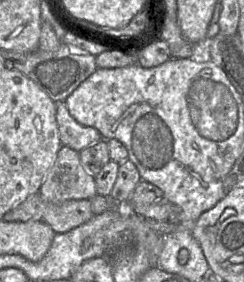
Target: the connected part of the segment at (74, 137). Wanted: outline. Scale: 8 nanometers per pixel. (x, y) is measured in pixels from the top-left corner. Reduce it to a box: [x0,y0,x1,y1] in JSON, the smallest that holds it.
[56,101,102,152]

